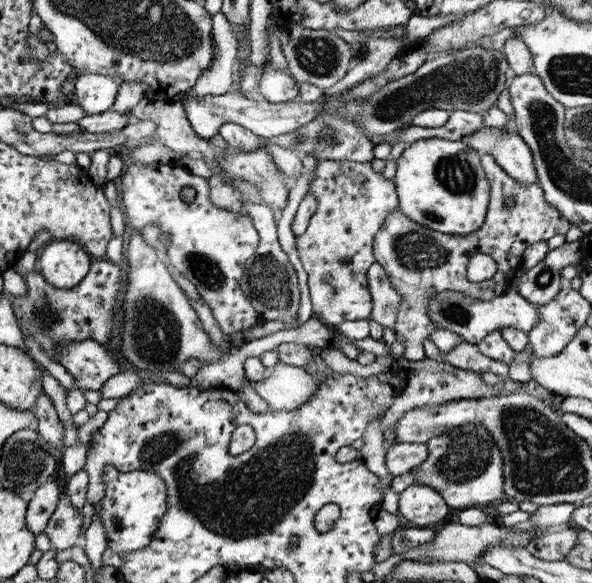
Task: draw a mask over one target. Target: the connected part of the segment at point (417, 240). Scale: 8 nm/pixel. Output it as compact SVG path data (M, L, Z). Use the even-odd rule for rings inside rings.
M489 154L480 155L480 164L490 187L489 201L483 223L473 233L469 235L442 234L413 222L412 219L403 215L399 208L395 207L385 216L380 228L374 235L372 252L375 262L381 264L387 279L391 282L393 291L401 298L401 302L399 302L401 306L398 307L393 331L403 337L402 356L409 361L419 361L425 357L422 343L425 339L429 339L432 331L438 329L426 314L427 303L429 303L431 295L437 295L441 291L457 291L463 297L469 297L473 301L489 301L489 299L497 298L506 292L507 283L505 278L511 274L513 268L521 265L523 251L528 245L535 243L535 241L546 241L554 235L563 236L571 225L543 199L541 188L537 183L533 182L526 186L520 184L509 174L506 174ZM507 197L513 199L511 206L503 203ZM476 253L490 255L493 262L496 263L495 275L489 280L481 281L481 283L471 283L466 279L467 263L471 256Z

